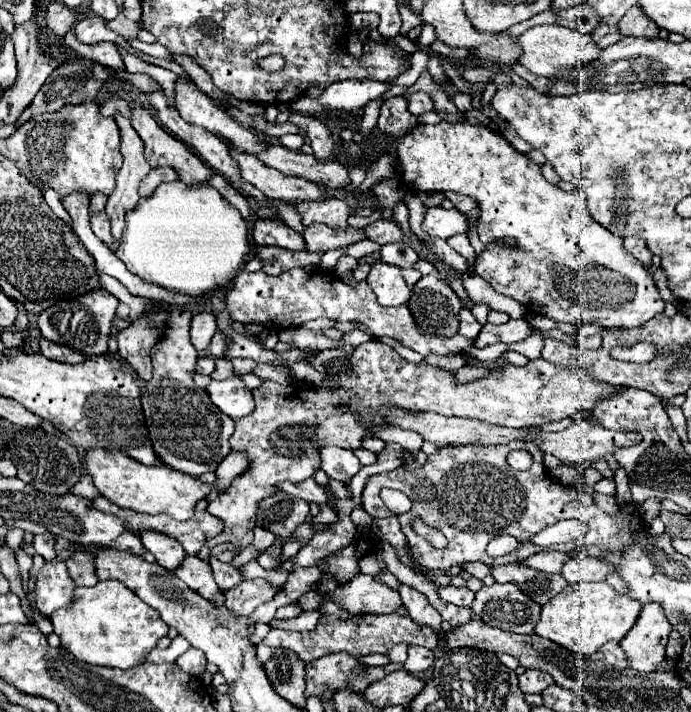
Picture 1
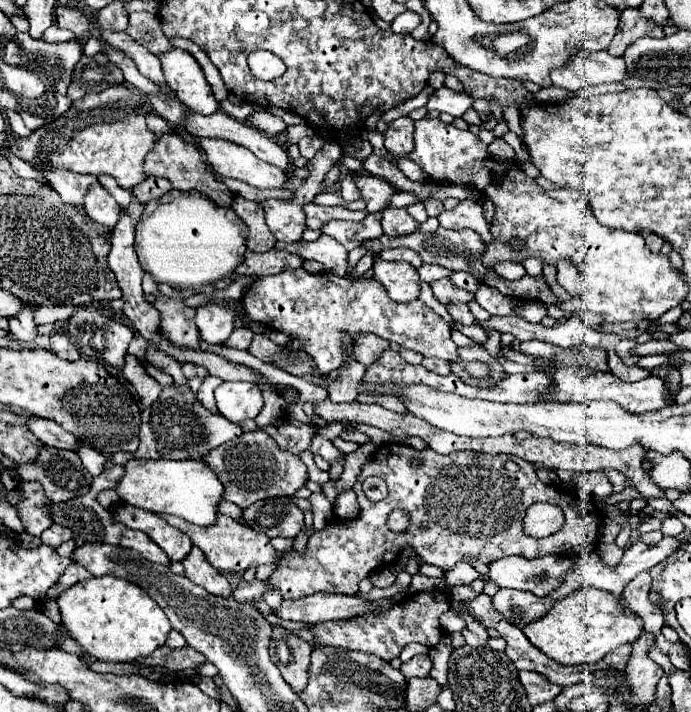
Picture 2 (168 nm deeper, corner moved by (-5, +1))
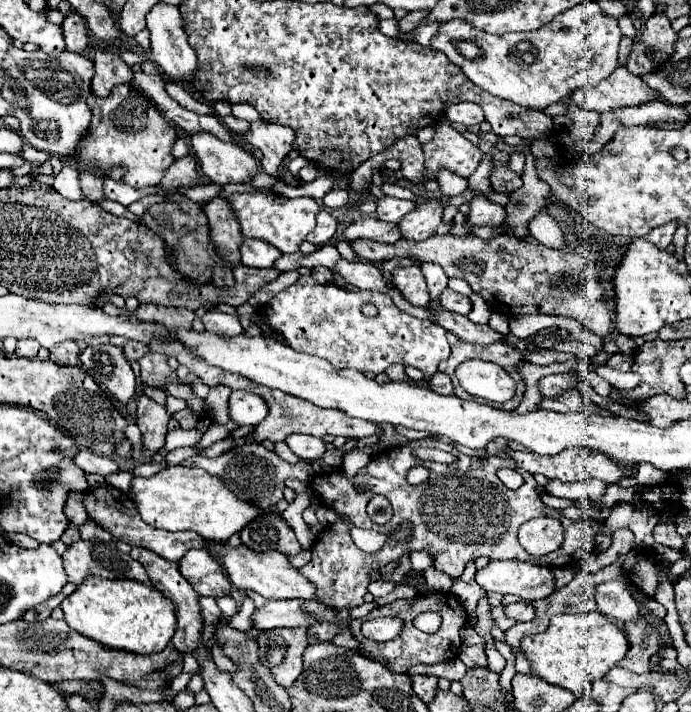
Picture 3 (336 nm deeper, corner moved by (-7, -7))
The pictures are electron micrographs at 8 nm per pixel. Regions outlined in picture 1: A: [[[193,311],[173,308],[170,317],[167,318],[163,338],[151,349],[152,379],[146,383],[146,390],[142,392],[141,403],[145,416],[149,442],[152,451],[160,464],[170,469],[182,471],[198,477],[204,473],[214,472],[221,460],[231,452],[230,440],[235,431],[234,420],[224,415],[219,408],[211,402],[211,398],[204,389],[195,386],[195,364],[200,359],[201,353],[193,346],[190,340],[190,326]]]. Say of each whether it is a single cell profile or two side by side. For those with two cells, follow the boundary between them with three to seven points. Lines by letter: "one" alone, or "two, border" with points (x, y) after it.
A: one

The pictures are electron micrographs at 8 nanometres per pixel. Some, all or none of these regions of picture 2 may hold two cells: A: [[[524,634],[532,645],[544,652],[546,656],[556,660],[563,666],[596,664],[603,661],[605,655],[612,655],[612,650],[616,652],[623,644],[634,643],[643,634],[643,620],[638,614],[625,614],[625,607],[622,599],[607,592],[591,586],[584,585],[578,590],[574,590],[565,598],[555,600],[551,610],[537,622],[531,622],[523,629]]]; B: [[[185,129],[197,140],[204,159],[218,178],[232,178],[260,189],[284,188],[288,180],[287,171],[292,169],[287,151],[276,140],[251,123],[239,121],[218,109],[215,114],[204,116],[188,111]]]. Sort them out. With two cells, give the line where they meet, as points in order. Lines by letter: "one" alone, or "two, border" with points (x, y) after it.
A: one
B: two, border (198, 139), (202, 137), (227, 139), (237, 145), (246, 147), (260, 159), (286, 171)

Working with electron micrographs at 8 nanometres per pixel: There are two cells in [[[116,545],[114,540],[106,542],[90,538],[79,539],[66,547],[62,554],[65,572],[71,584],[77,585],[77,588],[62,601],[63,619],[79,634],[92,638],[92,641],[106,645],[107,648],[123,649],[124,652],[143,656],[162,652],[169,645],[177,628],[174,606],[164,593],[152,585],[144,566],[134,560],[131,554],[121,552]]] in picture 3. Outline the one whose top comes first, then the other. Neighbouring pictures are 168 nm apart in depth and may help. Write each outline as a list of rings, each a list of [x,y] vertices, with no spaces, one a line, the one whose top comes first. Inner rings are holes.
[[[90,538],[86,540],[79,539],[72,542],[66,547],[62,554],[65,572],[71,584],[79,585],[89,576],[98,576],[107,579],[131,579],[143,582],[147,586],[152,586],[144,566],[140,562],[133,559],[131,554],[121,552],[116,546],[114,540],[98,540],[98,538]]]
[[[89,576],[64,598],[61,609],[65,622],[73,630],[124,652],[150,655],[162,652],[169,645],[177,628],[174,606],[157,588],[131,579],[107,579]]]

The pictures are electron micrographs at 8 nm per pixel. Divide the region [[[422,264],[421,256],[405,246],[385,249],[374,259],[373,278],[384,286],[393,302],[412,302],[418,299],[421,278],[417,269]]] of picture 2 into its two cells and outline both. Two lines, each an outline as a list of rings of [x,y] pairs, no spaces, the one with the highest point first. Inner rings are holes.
[[[405,246],[382,250],[378,256],[382,258],[382,260],[408,262],[413,268],[417,269],[423,264],[421,256],[419,256],[416,251],[406,248]]]
[[[379,256],[375,257],[372,268],[373,278],[384,286],[393,302],[408,303],[418,299],[421,278],[417,268],[408,262],[382,260]]]

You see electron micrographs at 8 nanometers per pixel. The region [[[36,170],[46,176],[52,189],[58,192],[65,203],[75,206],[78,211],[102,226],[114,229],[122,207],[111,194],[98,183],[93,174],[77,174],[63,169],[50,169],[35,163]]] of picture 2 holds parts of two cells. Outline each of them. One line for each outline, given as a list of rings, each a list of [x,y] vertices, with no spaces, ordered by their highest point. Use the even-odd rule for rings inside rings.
[[[35,163],[36,170],[46,176],[52,189],[58,192],[65,203],[75,206],[78,211],[85,213],[84,197],[88,193],[88,187],[98,183],[97,176],[93,174],[77,174],[63,169],[50,169]]]
[[[93,183],[88,187],[88,193],[84,197],[84,209],[87,217],[98,222],[102,226],[114,229],[116,226],[122,207],[117,204],[111,194],[99,184]]]

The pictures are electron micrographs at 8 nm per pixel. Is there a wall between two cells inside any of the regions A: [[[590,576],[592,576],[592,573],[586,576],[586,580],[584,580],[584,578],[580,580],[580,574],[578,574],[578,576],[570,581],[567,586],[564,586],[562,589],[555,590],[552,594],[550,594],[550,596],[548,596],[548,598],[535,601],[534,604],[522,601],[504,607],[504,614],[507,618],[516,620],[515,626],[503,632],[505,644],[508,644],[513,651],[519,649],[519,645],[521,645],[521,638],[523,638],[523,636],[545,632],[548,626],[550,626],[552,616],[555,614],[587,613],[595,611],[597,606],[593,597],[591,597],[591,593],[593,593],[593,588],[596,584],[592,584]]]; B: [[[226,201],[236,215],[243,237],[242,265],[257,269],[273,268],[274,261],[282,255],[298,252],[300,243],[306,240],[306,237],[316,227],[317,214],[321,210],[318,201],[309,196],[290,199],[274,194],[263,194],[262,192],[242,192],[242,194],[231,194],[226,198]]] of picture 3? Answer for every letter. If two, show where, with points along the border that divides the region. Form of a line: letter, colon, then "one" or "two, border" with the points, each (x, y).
A: two, border (534, 604), (535, 613), (533, 618), (516, 623)
B: two, border (243, 239), (261, 239), (274, 245), (283, 254)

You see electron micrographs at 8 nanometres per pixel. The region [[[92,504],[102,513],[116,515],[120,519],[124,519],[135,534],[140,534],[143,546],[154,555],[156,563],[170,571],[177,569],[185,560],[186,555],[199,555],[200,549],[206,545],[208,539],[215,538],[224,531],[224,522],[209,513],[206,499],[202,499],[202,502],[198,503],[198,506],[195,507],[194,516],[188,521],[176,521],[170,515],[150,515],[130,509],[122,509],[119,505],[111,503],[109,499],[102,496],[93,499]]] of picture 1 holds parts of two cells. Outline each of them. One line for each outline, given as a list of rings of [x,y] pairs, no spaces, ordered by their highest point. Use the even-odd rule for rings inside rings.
[[[102,496],[93,499],[92,504],[96,507],[96,509],[98,509],[98,511],[102,511],[102,513],[116,515],[120,519],[124,519],[135,534],[140,534],[145,529],[148,529],[157,530],[159,533],[170,535],[170,537],[177,539],[177,541],[181,543],[186,555],[199,555],[200,549],[206,545],[208,539],[215,538],[215,536],[222,534],[224,531],[224,522],[222,519],[219,519],[209,513],[208,501],[206,499],[202,499],[202,502],[198,503],[198,506],[195,507],[194,516],[191,519],[188,519],[188,521],[176,521],[170,517],[170,515],[150,515],[139,513],[138,511],[133,511],[130,509],[122,509],[119,507],[119,505],[111,503],[109,499]]]
[[[145,529],[140,533],[141,542],[154,555],[156,563],[174,571],[185,560],[186,552],[177,539],[157,530]]]

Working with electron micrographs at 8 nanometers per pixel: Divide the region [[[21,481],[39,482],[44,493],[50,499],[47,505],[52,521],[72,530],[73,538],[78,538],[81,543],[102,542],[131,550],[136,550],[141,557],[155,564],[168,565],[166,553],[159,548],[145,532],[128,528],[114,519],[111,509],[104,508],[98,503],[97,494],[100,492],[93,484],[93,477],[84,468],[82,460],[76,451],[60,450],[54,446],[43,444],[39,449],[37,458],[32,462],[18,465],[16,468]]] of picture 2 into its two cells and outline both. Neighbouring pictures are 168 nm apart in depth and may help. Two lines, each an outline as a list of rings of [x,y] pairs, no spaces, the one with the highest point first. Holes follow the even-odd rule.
[[[47,444],[41,446],[36,459],[32,462],[18,465],[16,469],[21,481],[39,482],[47,498],[53,503],[72,501],[72,498],[83,496],[87,494],[90,485],[93,484],[93,477],[84,468],[82,460],[76,451],[60,450]]]
[[[90,485],[87,494],[72,498],[72,501],[60,503],[50,501],[47,507],[53,523],[68,527],[69,530],[72,530],[73,538],[78,538],[81,543],[102,542],[136,550],[136,552],[141,554],[141,557],[146,558],[148,561],[152,561],[155,564],[168,565],[169,559],[166,553],[145,532],[133,530],[125,524],[117,522],[111,513],[111,509],[104,508],[98,503],[97,494],[99,492],[100,490],[96,486]]]

